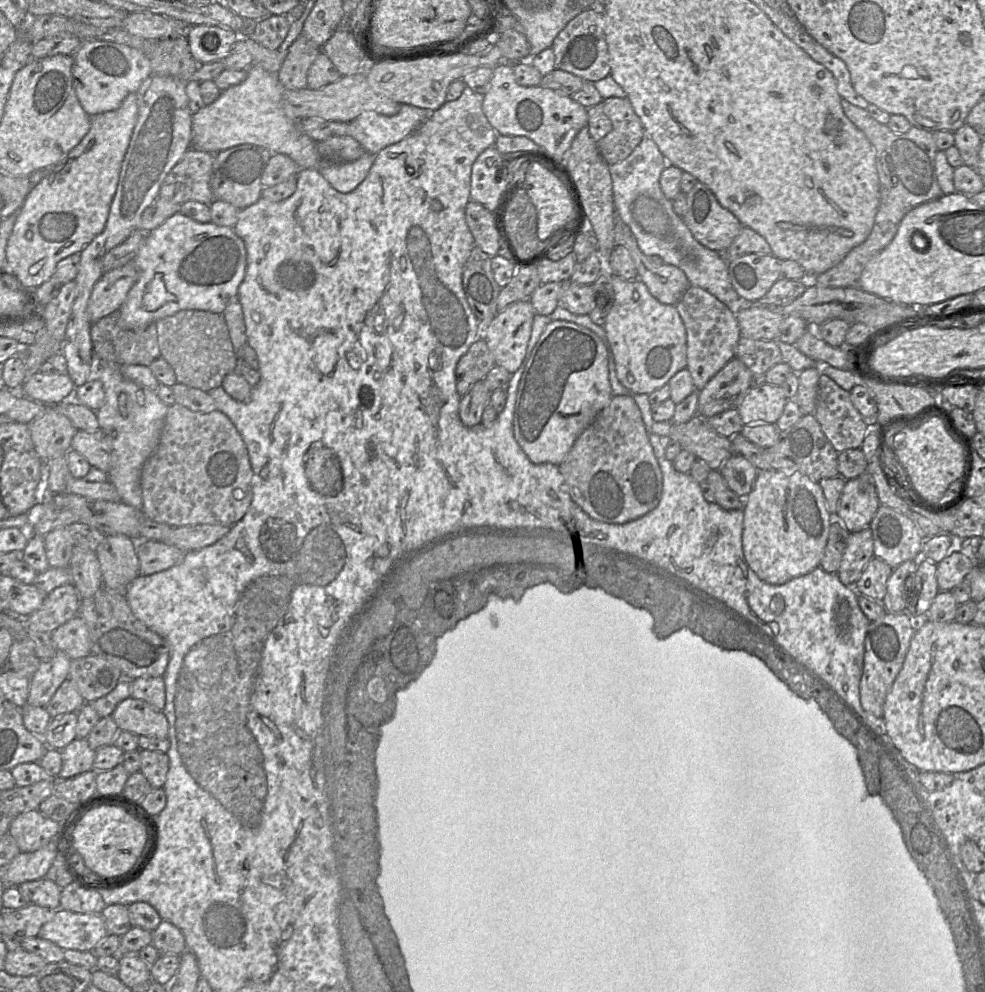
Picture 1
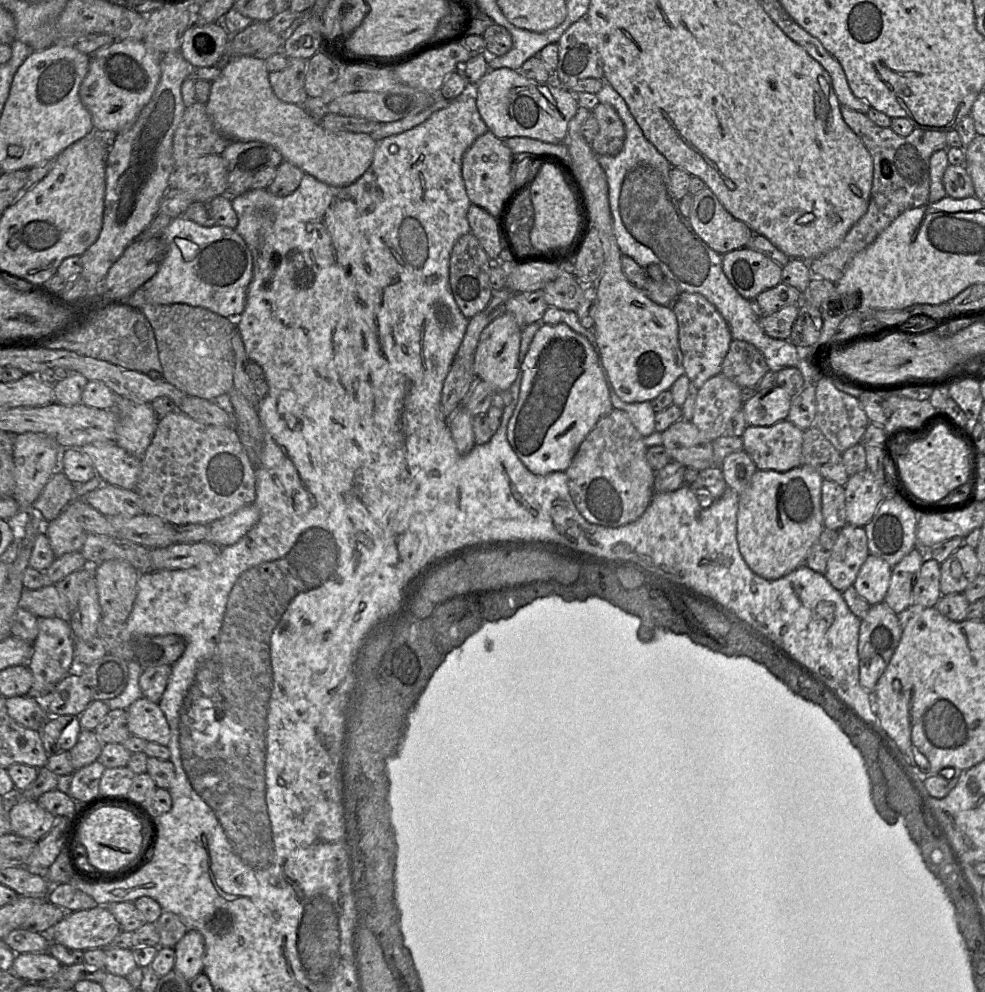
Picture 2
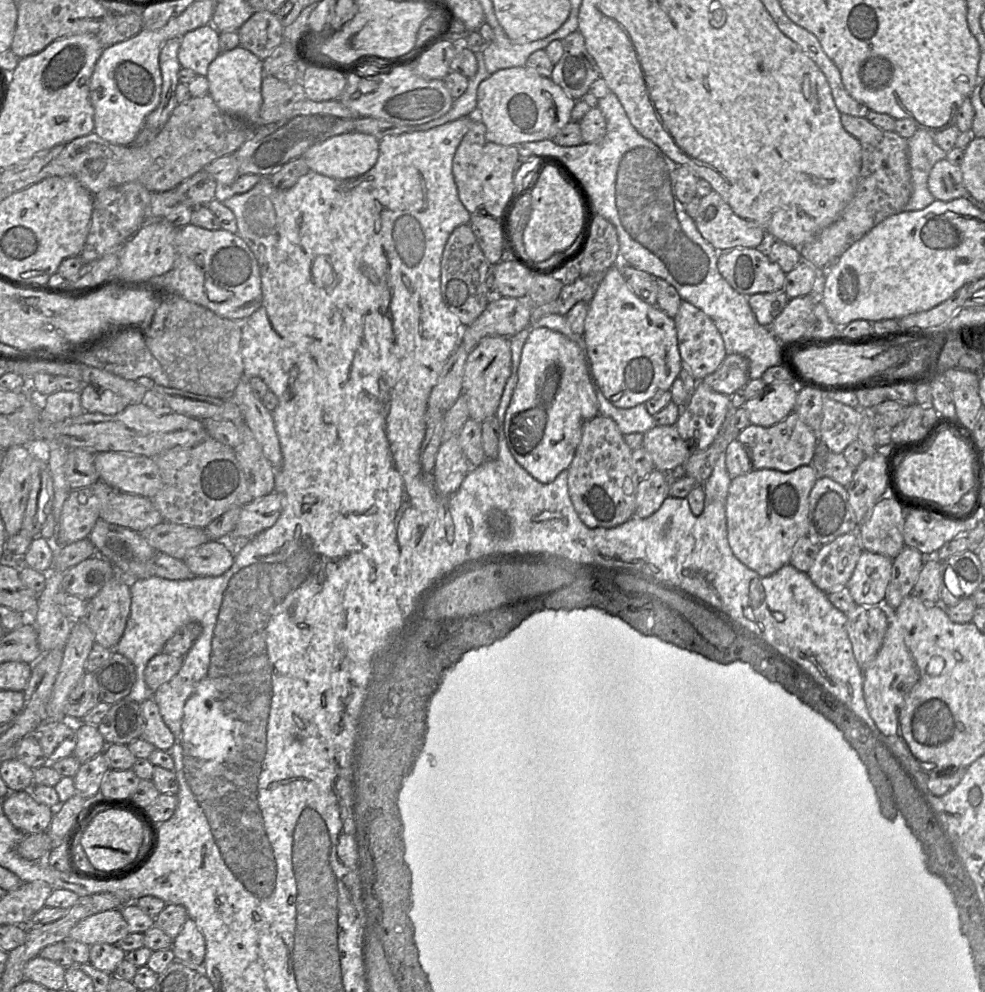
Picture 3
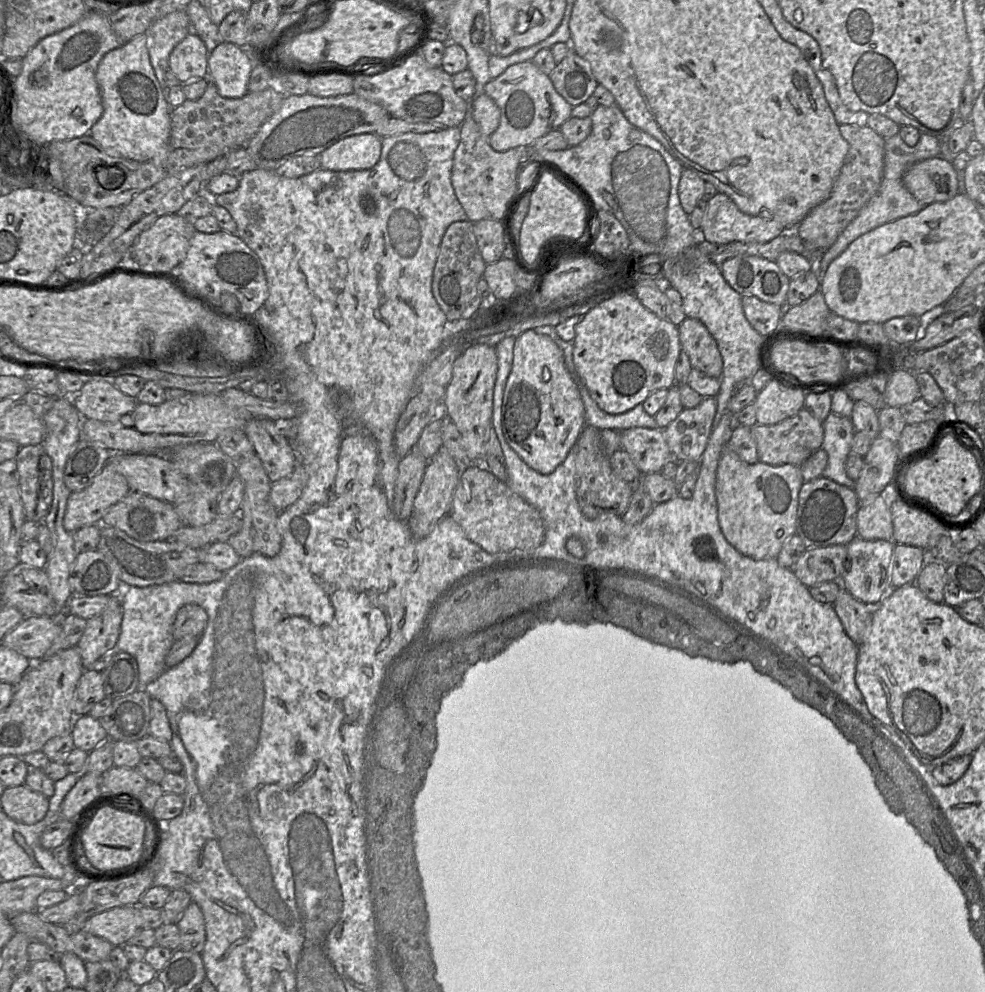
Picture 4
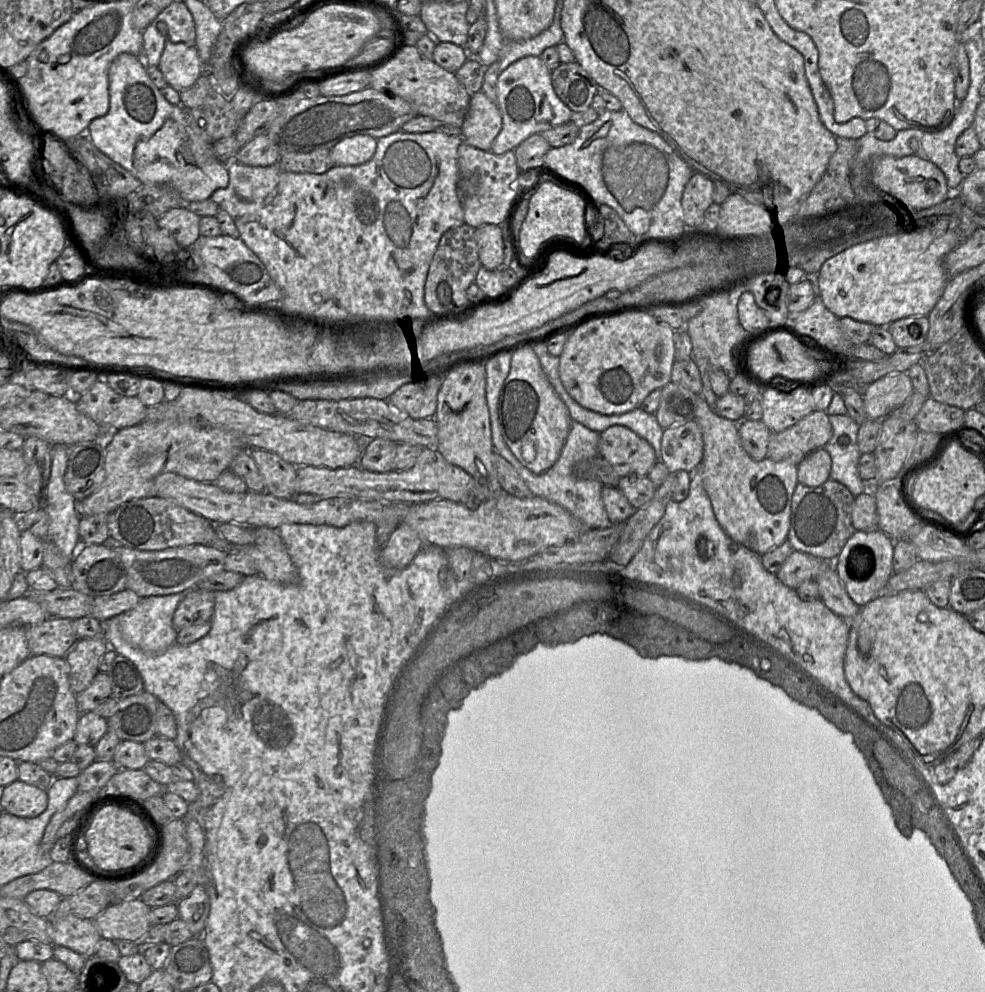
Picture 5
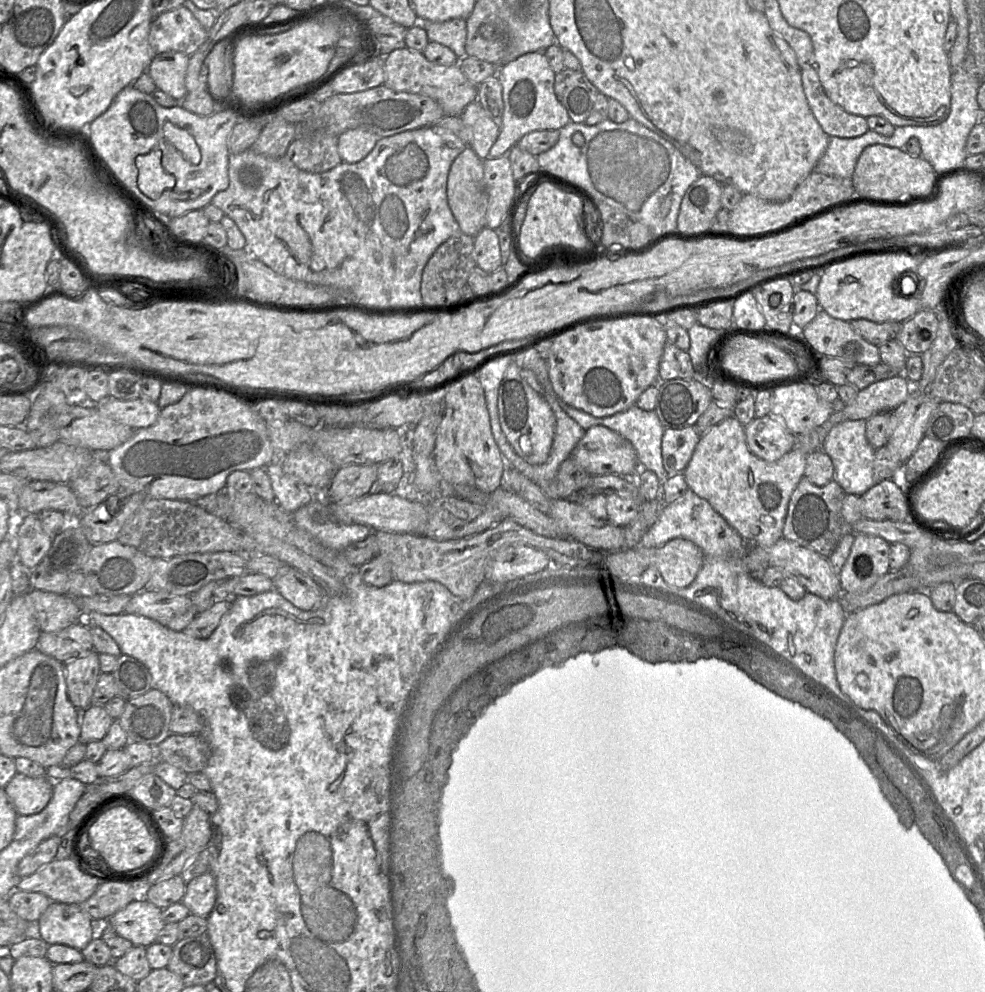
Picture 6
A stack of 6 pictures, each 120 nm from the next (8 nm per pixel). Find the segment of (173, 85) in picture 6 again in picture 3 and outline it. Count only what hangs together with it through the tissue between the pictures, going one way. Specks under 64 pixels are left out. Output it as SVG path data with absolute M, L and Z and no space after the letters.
M205 25L186 33L181 38L178 61L182 68L206 76L210 63L219 55L219 34L213 25Z

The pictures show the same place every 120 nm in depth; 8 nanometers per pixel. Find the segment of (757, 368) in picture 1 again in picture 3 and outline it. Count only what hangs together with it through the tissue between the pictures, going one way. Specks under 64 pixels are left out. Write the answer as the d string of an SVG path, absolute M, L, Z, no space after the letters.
M729 354L721 365L701 382L715 392L731 396L736 390L743 388L749 380L748 359L739 354Z

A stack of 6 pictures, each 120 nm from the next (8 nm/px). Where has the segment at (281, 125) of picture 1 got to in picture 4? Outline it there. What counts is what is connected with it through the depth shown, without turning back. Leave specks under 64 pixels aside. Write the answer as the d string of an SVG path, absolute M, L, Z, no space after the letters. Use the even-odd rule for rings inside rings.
M222 42L208 58L208 73L218 93L224 98L242 98L248 93L248 82L254 67L254 55L248 49ZM362 133L343 138L317 155L321 168L330 171L372 168L381 155L381 139L375 133Z

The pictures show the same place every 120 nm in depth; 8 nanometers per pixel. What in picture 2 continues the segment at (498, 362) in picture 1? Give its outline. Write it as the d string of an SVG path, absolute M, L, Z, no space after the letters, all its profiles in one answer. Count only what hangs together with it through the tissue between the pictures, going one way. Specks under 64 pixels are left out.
M503 313L482 331L473 359L476 379L490 383L496 391L510 388L517 376L522 328L512 314Z

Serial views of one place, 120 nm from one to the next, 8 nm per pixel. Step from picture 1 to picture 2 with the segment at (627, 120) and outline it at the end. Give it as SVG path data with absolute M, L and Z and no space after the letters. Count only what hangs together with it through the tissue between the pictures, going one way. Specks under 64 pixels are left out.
M598 103L591 114L597 120L598 132L590 147L596 155L617 155L625 139L624 125L617 112L608 104Z

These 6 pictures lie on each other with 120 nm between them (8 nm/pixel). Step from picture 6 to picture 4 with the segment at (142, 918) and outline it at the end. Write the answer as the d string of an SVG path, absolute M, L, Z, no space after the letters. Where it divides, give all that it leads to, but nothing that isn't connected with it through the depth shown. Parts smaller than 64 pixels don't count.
M119 906L88 918L80 929L110 942L124 946L141 929L138 906Z

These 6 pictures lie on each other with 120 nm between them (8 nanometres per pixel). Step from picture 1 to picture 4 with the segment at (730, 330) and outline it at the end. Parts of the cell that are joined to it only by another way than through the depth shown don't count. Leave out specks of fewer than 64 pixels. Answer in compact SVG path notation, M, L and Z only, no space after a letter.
M686 317L678 326L679 340L691 367L709 377L720 378L723 361L717 343L706 326L698 319Z

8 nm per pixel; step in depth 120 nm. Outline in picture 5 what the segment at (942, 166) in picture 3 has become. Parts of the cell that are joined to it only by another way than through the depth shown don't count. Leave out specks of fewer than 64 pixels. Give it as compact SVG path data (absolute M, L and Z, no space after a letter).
M916 155L901 158L882 156L872 164L872 183L883 193L897 199L913 212L938 205L950 197L943 172L931 161Z

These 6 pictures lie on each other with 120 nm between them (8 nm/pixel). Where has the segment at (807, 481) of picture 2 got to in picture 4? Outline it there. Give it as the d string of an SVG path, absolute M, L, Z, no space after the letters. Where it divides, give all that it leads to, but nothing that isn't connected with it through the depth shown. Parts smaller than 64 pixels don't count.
M726 445L718 463L715 483L718 523L726 540L740 553L753 559L776 558L785 541L796 533L798 494L803 482L800 466L774 466L760 461L749 464Z

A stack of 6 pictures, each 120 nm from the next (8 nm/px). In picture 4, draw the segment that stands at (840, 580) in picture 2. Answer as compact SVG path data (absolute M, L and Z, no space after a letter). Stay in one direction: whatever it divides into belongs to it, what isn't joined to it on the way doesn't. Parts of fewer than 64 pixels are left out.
M830 545L807 549L795 565L789 568L807 587L823 582L839 581L844 574L847 546Z

